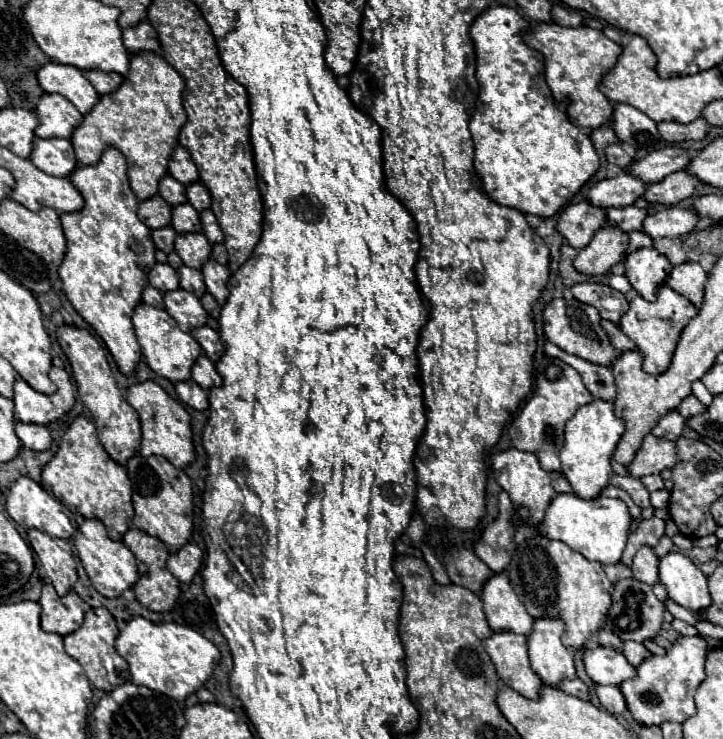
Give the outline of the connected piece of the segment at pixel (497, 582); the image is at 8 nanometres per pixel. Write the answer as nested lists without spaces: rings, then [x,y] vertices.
[[[504,574],[492,576],[482,590],[484,614],[492,632],[514,632],[530,636],[534,618],[526,612],[518,596],[514,594]]]

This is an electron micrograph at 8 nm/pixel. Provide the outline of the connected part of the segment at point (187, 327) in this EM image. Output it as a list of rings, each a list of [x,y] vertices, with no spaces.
[[[174,290],[164,294],[166,312],[176,320],[178,328],[184,332],[192,332],[198,326],[206,324],[206,310],[202,308],[200,300],[188,290]]]

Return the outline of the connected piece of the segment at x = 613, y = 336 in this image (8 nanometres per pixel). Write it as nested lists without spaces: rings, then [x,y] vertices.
[[[602,320],[602,328],[608,332],[608,338],[610,338],[610,342],[612,342],[612,346],[616,350],[620,350],[620,352],[624,352],[624,350],[636,350],[636,344],[618,326],[614,326],[612,322]]]

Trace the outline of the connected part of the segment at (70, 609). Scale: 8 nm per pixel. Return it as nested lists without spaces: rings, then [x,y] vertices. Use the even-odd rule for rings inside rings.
[[[44,584],[38,604],[42,606],[40,624],[44,632],[56,632],[60,636],[66,636],[78,630],[84,622],[82,600],[76,592],[68,592],[60,598],[52,584]]]

